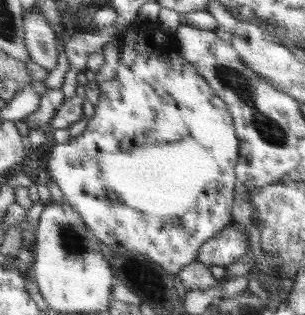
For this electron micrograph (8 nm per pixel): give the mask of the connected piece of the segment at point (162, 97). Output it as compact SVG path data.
M137 22L123 34L121 54L119 54L117 65L115 78L98 83L100 88L99 102L94 108L95 114L89 119L83 133L71 137L67 143L51 144L48 152L47 172L49 172L51 180L55 181L62 190L65 202L79 212L93 235L97 237L98 242L107 245L108 251L121 253L129 258L135 258L136 254L141 253L142 256L159 265L165 273L176 276L181 268L185 268L187 264L196 261L199 249L201 249L205 241L213 238L218 232L234 223L231 215L236 182L234 168L239 156L240 144L235 132L235 126L233 126L233 116L231 116L227 104L215 94L207 81L195 71L193 64L187 62L181 56L180 42L158 23Z

